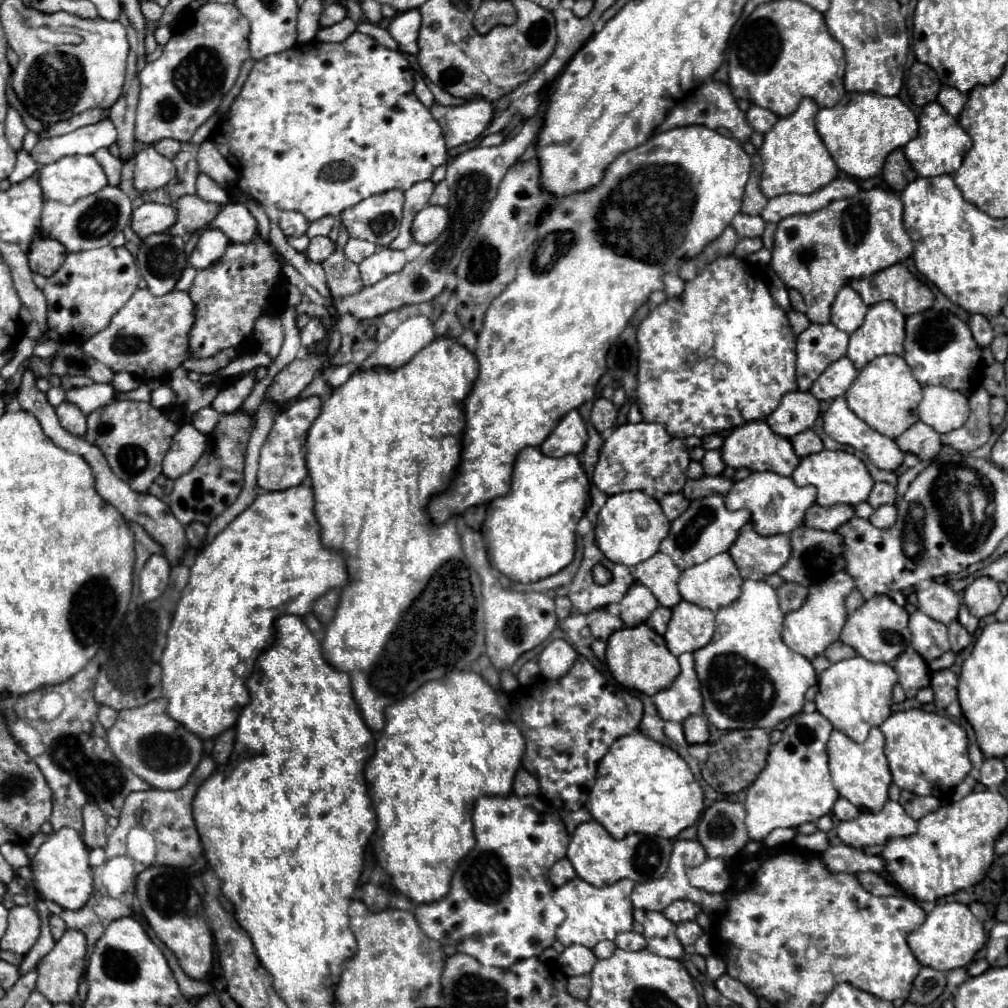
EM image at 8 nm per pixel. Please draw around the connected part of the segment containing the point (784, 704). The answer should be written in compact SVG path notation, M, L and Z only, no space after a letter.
M744 580L742 596L730 606L716 612L716 632L712 640L694 652L696 674L702 682L704 696L704 716L710 724L720 730L740 730L740 728L764 728L772 730L776 724L798 714L804 706L804 694L816 684L816 670L808 658L792 652L782 642L782 620L784 614L778 606L778 598L772 586L764 580Z

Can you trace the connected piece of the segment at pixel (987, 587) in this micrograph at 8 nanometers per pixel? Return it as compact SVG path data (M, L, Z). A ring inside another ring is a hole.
M988 576L976 578L966 590L964 590L964 604L976 618L984 618L988 614L994 614L998 606L1002 604L1002 594L998 590L996 580Z

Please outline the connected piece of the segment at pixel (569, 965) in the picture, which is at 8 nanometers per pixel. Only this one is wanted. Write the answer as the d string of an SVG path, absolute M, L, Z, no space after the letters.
M572 944L560 954L560 968L566 976L590 974L594 962L596 962L594 952L586 946L580 946L580 944Z

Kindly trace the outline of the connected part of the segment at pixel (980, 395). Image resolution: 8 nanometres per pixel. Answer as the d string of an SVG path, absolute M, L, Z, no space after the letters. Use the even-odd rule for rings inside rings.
M978 388L970 396L970 418L958 430L952 430L942 436L942 444L952 446L954 450L968 454L988 442L990 428L990 394L984 388Z

